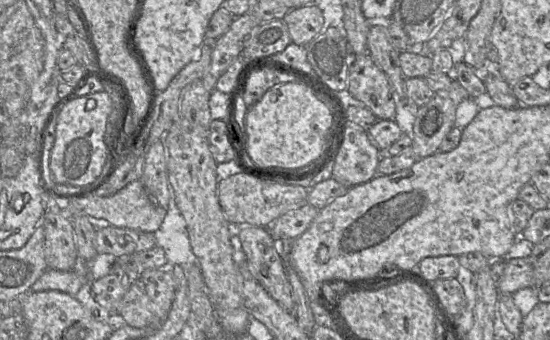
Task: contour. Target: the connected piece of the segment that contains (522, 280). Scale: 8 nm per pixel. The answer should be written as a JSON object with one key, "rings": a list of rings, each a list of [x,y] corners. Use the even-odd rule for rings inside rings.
{"rings":[[[530,256],[505,259],[505,268],[498,284],[500,294],[512,295],[527,287],[533,287],[533,265]]]}

